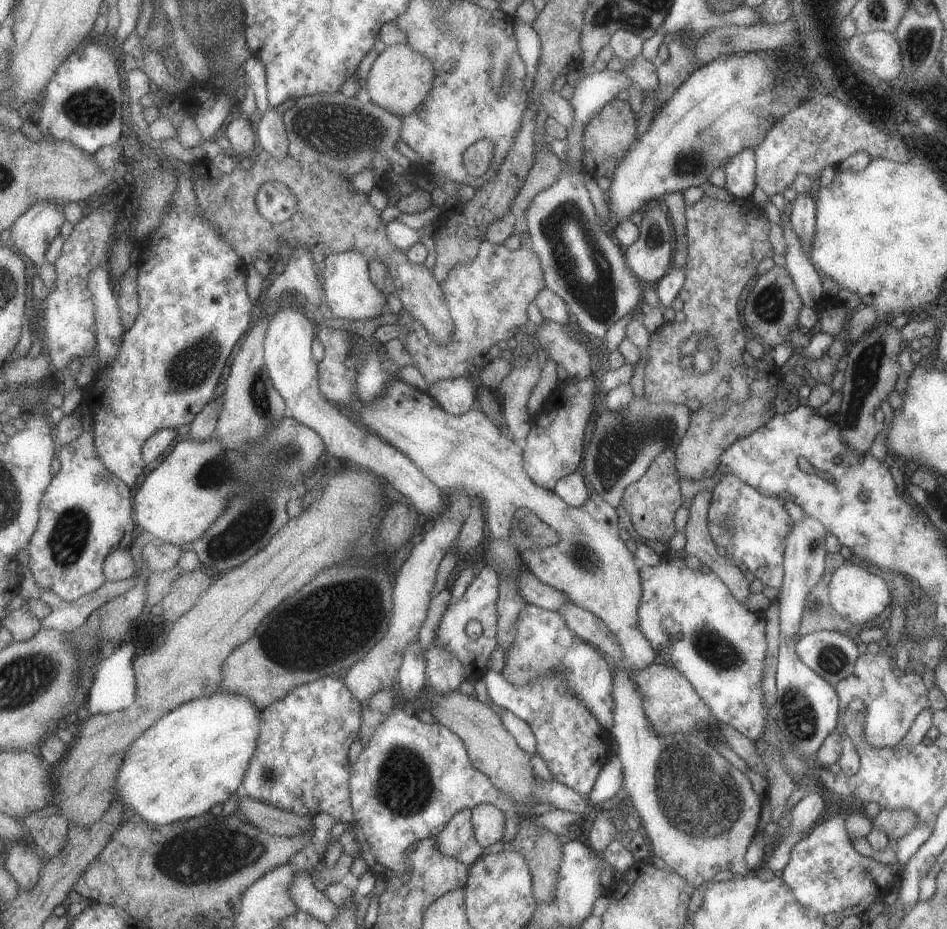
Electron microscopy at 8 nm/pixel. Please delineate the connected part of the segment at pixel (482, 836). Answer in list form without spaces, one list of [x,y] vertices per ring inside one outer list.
[[[481,803],[472,810],[472,821],[481,846],[491,846],[505,838],[507,817],[508,814],[493,803]]]

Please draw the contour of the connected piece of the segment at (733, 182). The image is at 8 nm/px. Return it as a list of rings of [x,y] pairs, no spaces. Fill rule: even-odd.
[[[743,148],[739,154],[731,156],[722,167],[725,176],[725,189],[735,199],[747,201],[752,196],[755,171],[755,156],[753,148]]]

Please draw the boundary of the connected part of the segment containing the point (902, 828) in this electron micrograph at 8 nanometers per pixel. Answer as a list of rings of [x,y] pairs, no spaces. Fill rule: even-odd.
[[[881,809],[871,821],[872,828],[884,832],[887,838],[895,841],[909,834],[918,822],[909,809]]]

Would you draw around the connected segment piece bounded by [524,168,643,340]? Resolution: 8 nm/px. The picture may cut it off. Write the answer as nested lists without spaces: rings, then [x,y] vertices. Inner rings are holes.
[[[563,168],[561,180],[538,193],[527,206],[524,217],[531,243],[540,247],[537,254],[542,260],[547,288],[553,290],[568,304],[574,325],[578,330],[603,340],[609,326],[642,302],[643,282],[631,272],[624,254],[621,254],[618,245],[613,244],[609,239],[608,228],[595,214],[584,186],[584,174]]]

